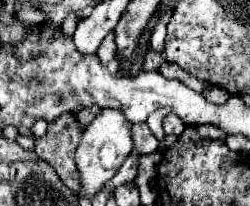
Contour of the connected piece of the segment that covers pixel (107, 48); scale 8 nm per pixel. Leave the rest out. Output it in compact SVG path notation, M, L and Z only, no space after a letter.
M110 32L110 36L106 36L102 46L98 48L98 58L104 66L108 66L108 62L114 60L114 32Z

